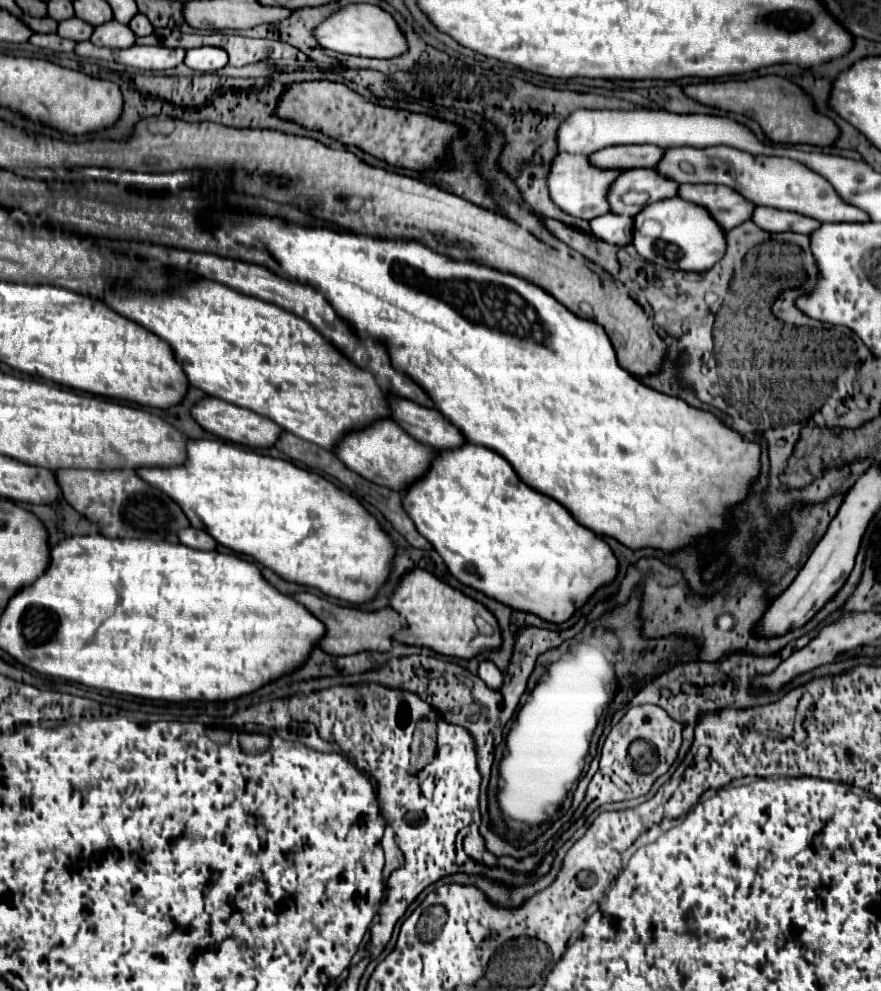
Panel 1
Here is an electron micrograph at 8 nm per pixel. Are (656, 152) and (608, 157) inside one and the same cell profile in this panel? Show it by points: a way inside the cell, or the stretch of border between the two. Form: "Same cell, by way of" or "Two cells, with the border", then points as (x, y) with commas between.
Same cell, by way of (641, 162)

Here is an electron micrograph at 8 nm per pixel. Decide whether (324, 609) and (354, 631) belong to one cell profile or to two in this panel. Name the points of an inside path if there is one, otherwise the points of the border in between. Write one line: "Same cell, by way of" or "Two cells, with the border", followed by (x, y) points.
Same cell, by way of (340, 617)

